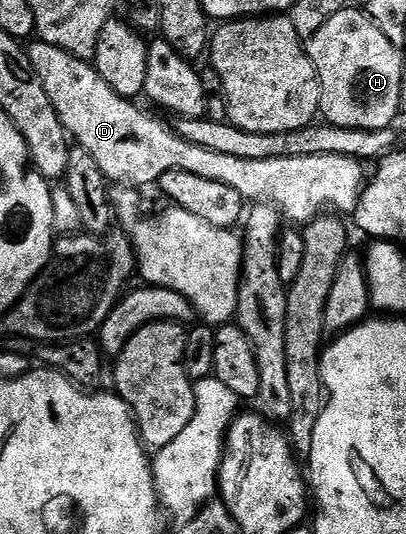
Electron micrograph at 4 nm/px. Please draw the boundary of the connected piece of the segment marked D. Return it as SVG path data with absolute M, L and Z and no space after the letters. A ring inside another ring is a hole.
M40 39L31 43L25 48L27 57L33 70L41 78L41 86L49 102L53 102L53 110L57 110L57 118L61 120L61 126L65 126L68 137L78 147L89 150L89 155L97 161L97 166L101 166L108 181L114 185L127 185L136 190L143 190L146 184L154 185L166 172L188 172L197 174L197 178L221 182L237 190L237 194L241 194L244 201L269 204L272 208L278 208L286 219L288 216L295 223L292 224L295 226L306 226L328 210L335 214L354 213L357 193L361 188L360 161L348 156L286 156L268 160L242 160L233 158L233 154L217 154L217 150L205 150L205 146L193 146L185 142L185 138L178 136L172 127L165 128L159 121L142 112L135 105L138 103L132 102L126 96L118 96L113 86L109 86L109 82L101 78L94 63L79 60L75 56L70 56L65 50Z

